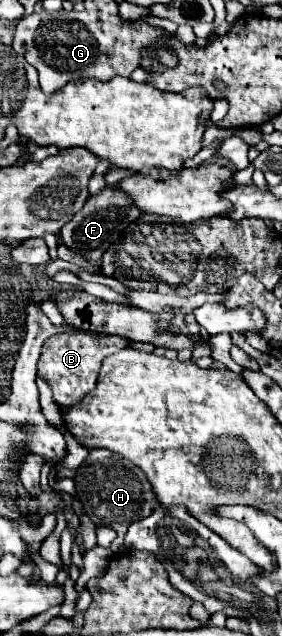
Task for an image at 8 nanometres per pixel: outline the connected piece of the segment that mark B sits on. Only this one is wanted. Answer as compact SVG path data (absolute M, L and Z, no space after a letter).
M55 334L43 346L43 352L39 358L39 374L45 380L49 380L53 388L53 398L59 406L73 406L87 392L95 388L95 380L97 380L103 358L119 352L125 346L127 346L127 338L121 338L121 336L91 338L83 334Z

